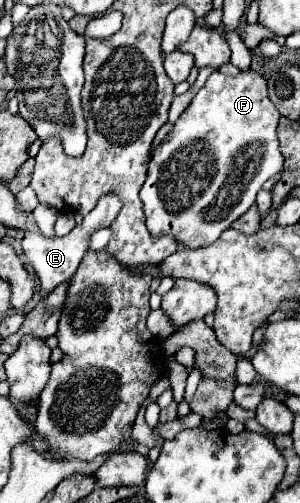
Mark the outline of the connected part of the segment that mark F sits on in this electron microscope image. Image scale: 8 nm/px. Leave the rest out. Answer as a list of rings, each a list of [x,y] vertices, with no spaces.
[[[213,72],[207,84],[195,94],[191,106],[175,122],[173,130],[153,150],[149,160],[147,180],[141,188],[141,200],[145,204],[147,228],[151,234],[169,232],[179,244],[187,248],[201,248],[215,242],[233,220],[245,214],[255,202],[261,186],[281,172],[283,156],[277,142],[277,122],[281,114],[267,96],[267,80],[255,72],[241,72],[237,76],[225,76]]]

